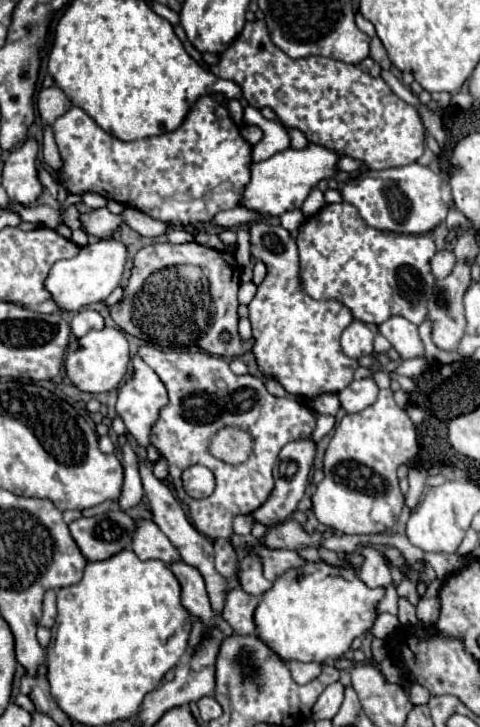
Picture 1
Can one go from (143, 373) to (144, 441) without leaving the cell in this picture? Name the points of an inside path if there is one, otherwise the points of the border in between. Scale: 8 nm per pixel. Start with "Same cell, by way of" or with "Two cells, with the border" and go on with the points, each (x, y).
Same cell, by way of (147, 397), (141, 410)

